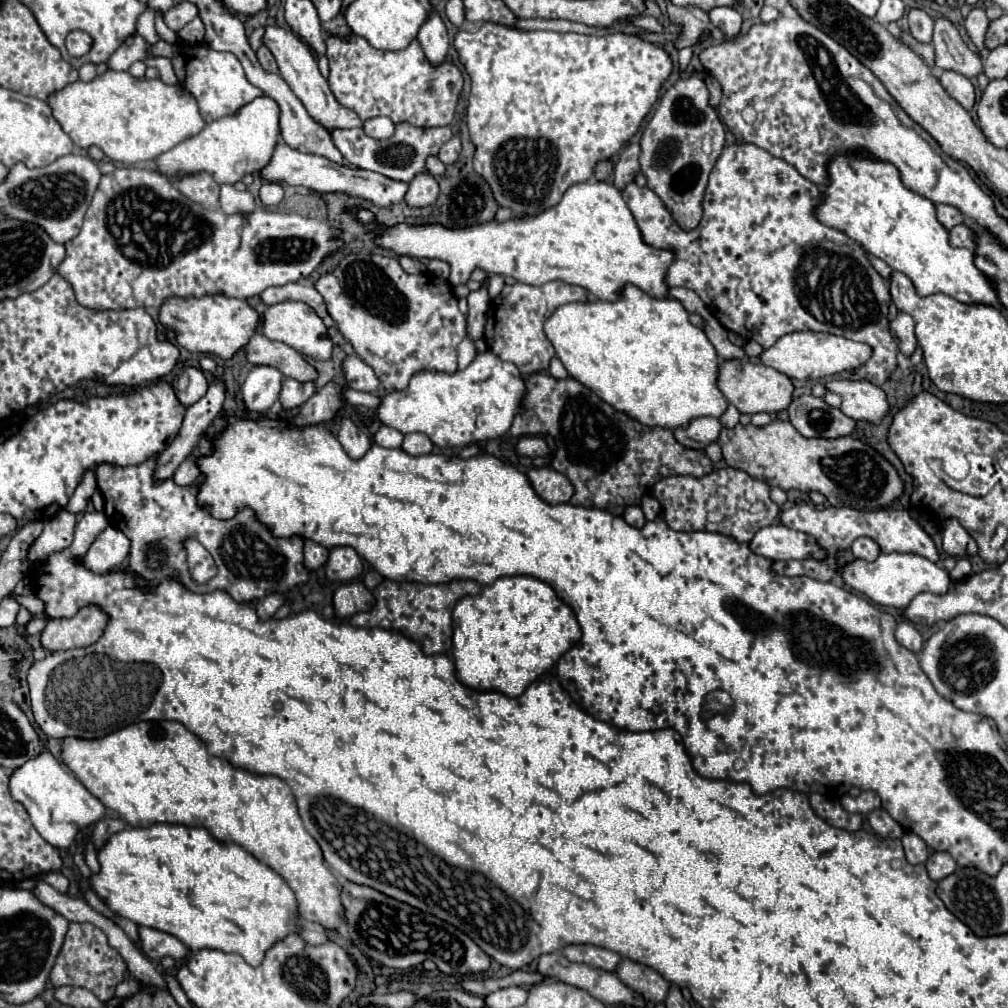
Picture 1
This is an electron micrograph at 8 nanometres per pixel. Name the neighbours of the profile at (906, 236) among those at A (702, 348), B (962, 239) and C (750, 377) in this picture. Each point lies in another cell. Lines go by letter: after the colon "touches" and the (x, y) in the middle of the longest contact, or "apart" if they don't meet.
A: apart
B: touches (957, 246)
C: apart

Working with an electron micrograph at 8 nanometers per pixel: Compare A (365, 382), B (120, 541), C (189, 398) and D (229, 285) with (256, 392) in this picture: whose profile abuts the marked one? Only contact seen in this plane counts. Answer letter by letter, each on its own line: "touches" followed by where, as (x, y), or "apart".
A: apart
B: apart
C: apart
D: apart

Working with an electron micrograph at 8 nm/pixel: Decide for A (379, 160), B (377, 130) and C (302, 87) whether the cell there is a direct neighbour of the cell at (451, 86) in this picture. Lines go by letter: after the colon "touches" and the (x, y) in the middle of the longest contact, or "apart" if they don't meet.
A: touches (423, 127)
B: touches (381, 116)
C: touches (341, 104)

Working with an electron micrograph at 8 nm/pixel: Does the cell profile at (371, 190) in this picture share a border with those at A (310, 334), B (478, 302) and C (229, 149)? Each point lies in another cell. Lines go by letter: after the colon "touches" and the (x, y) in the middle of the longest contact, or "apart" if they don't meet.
A: apart
B: apart
C: touches (268, 161)

